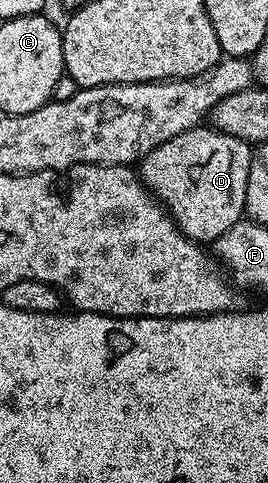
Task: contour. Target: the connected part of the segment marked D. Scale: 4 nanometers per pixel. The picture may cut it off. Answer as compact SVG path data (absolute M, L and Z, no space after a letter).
M203 124L188 132L180 132L180 136L172 136L172 140L152 148L152 152L140 159L140 177L146 183L146 189L165 206L184 237L199 244L214 244L220 236L224 236L224 232L228 232L228 228L232 228L232 224L243 221L246 214L251 157L251 143Z

